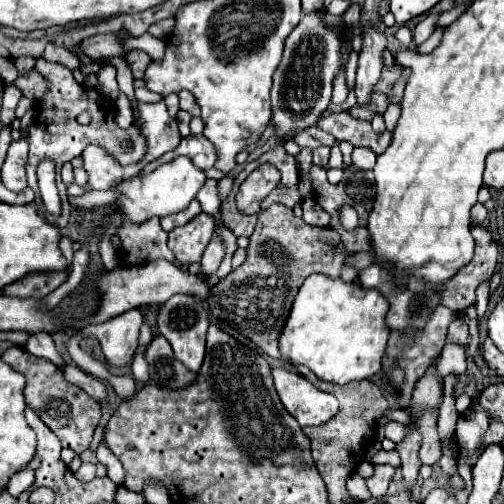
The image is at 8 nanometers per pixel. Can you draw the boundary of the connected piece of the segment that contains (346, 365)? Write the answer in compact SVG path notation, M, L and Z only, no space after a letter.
M310 275L300 285L292 303L288 321L280 331L278 349L290 363L304 365L328 383L350 383L370 379L382 369L382 357L388 341L384 317L388 301L378 289L362 289L356 281L344 283L326 275Z

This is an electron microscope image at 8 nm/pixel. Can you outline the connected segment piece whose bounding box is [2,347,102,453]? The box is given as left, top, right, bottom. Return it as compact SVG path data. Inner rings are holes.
M10 347L2 355L2 359L26 377L26 387L24 387L26 403L52 429L52 433L60 439L62 447L70 447L76 453L82 453L84 449L88 449L90 441L92 441L92 433L94 433L94 429L96 429L96 425L100 423L100 417L102 417L100 405L88 393L84 393L80 387L68 383L62 377L60 369L54 363L50 363L48 359L32 357L22 347Z

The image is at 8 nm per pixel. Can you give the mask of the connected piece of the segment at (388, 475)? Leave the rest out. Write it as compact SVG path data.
M374 465L372 477L366 477L366 485L372 485L372 495L382 497L386 495L386 489L394 477L394 467L390 465Z

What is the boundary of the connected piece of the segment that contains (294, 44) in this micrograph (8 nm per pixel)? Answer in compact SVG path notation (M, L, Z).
M314 13L304 15L300 25L290 33L284 57L274 73L272 87L272 119L282 139L294 137L298 131L316 125L322 111L328 107L332 97L332 79L340 69L340 45L342 31L330 31Z

